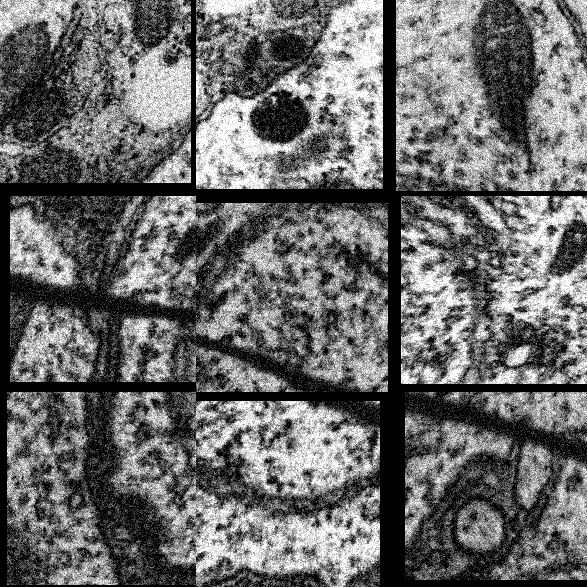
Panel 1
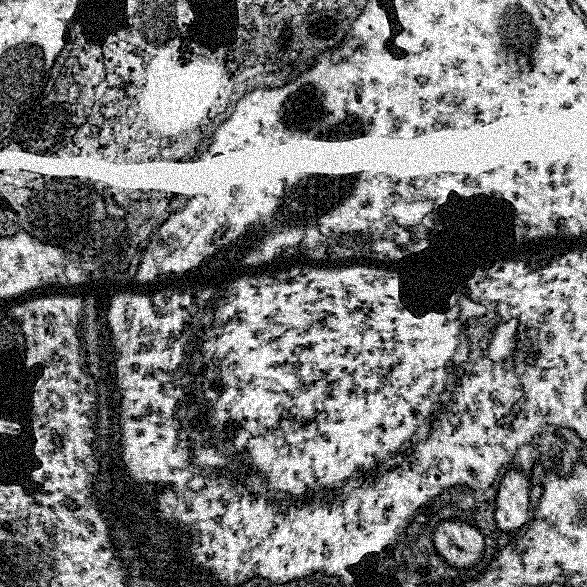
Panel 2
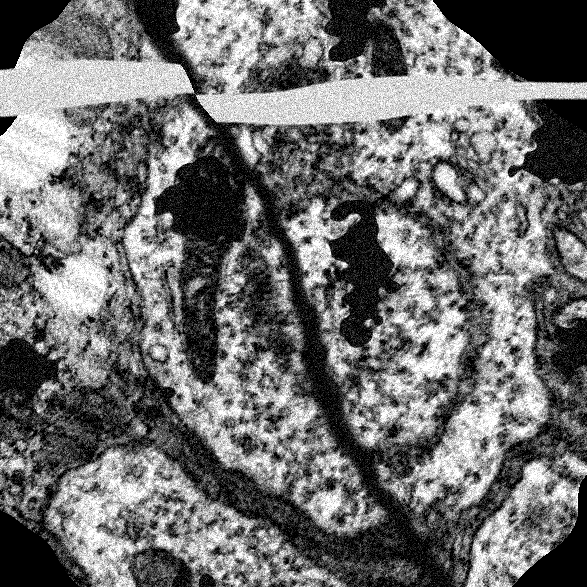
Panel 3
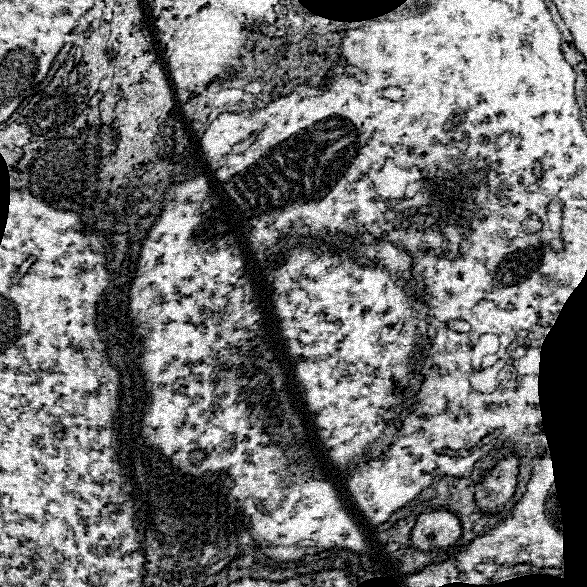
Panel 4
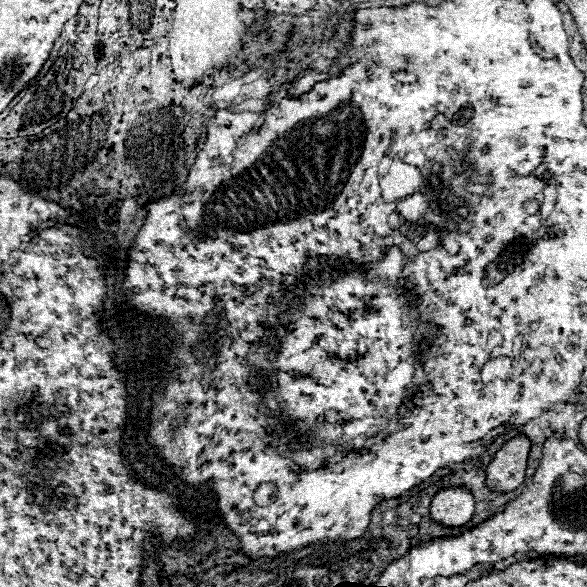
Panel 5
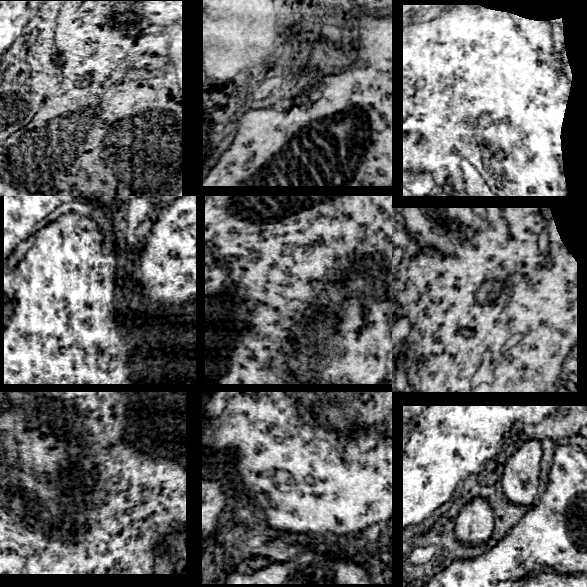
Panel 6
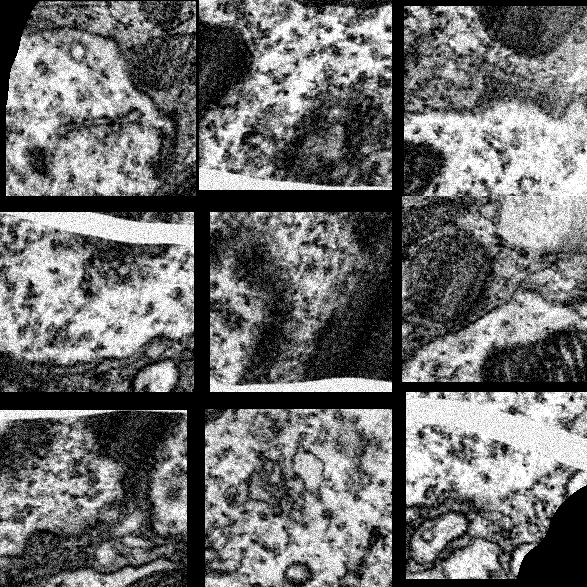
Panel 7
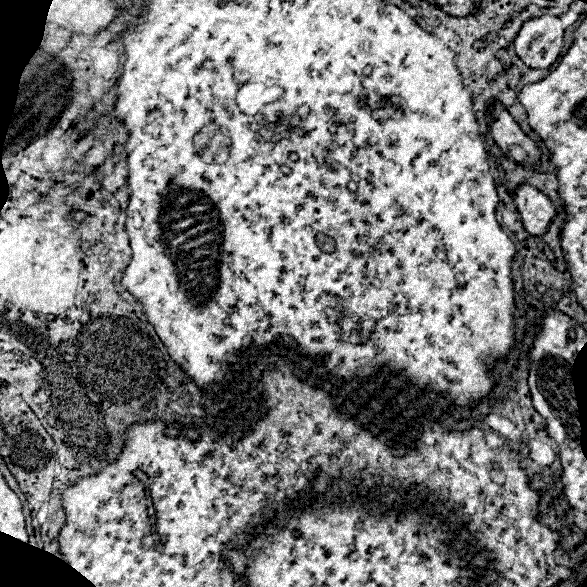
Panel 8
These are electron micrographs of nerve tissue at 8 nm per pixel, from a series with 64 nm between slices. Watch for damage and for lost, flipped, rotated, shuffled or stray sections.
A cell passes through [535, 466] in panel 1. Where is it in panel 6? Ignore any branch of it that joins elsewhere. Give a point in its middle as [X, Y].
[520, 477]

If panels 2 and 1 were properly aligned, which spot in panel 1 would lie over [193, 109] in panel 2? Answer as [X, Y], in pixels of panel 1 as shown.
[177, 107]

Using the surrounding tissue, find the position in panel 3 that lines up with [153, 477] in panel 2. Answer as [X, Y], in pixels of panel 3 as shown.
[365, 534]

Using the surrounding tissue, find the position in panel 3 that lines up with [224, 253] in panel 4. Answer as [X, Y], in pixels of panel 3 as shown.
[228, 351]

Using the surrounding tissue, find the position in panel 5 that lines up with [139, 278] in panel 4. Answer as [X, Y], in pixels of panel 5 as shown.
[123, 281]

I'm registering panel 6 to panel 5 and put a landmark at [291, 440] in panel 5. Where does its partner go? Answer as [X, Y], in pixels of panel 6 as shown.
[306, 438]

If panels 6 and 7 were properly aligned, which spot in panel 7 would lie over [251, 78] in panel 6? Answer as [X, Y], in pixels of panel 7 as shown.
[535, 254]

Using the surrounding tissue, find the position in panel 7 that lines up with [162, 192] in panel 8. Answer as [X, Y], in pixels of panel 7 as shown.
[419, 151]

